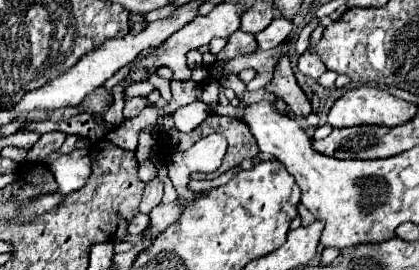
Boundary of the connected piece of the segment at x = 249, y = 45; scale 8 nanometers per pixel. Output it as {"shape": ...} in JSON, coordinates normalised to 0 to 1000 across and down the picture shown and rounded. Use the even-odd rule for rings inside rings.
{"shape":[[[563,111],[544,141],[544,163],[530,178],[530,193],[525,193],[520,215],[525,215],[525,230],[544,230],[544,222],[554,222],[568,200],[601,200],[611,178],[616,178],[616,156],[611,156],[606,126]]]}

